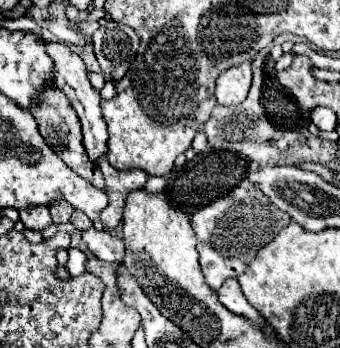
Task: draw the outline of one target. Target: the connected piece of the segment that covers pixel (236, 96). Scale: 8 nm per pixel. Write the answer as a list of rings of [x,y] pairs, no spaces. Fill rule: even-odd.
[[[250,62],[224,70],[216,80],[216,100],[222,106],[234,106],[246,100],[252,82]]]

